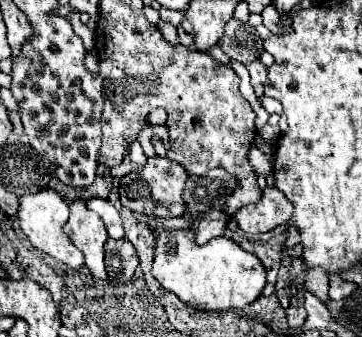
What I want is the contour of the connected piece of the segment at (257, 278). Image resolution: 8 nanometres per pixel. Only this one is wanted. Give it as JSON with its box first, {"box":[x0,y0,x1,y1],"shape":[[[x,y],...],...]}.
{"box":[151,231,265,311],"shape":[[[153,231],[155,255],[151,275],[167,289],[177,295],[183,303],[199,311],[221,311],[231,307],[245,307],[253,303],[265,287],[265,269],[261,261],[241,249],[229,237],[211,239],[207,245],[197,245],[193,231]]]}

